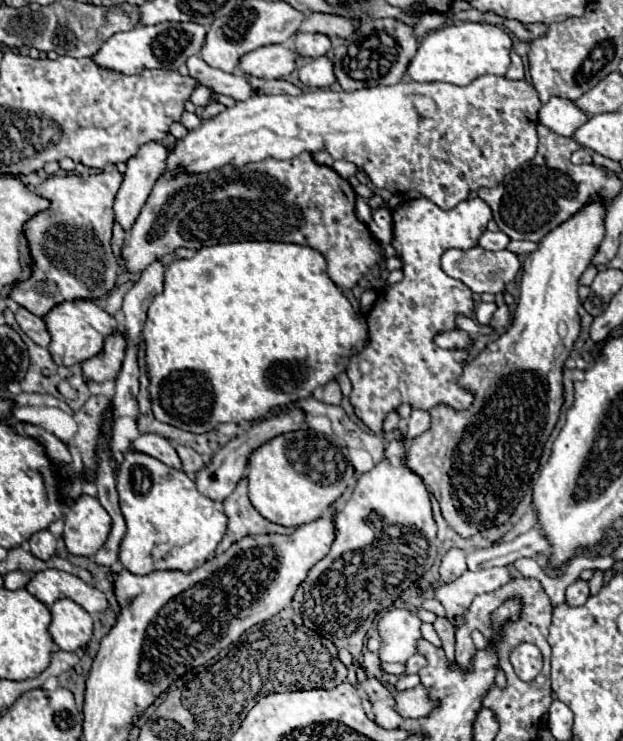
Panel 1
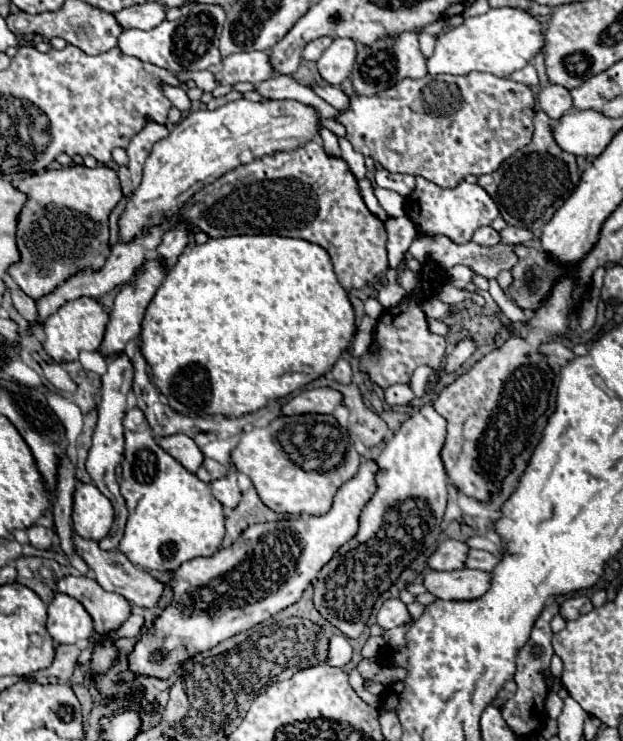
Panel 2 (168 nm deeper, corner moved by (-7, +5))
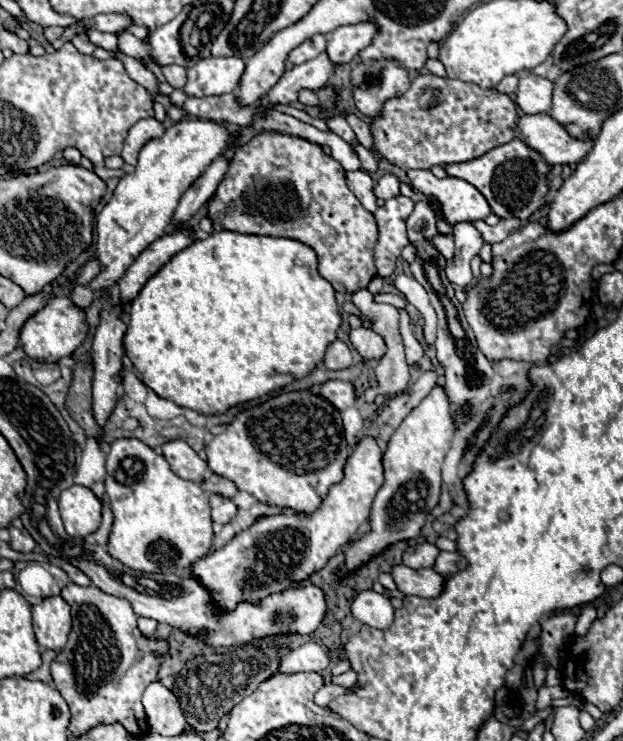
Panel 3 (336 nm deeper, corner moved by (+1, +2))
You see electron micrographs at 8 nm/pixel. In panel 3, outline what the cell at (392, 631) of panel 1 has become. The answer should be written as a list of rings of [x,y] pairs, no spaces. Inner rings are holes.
[[[374,590],[360,592],[352,602],[352,614],[358,622],[384,630],[394,622],[394,608],[390,600]]]

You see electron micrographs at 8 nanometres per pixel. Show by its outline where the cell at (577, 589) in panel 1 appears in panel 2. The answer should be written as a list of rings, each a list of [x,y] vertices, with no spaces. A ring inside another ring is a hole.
[[[580,595],[580,597],[570,597],[570,599],[566,599],[566,601],[562,603],[562,607],[560,607],[560,615],[562,615],[566,621],[572,621],[572,619],[578,619],[580,615],[584,615],[584,613],[590,613],[592,609],[594,609],[594,607],[592,607],[590,599],[584,597],[584,595]]]

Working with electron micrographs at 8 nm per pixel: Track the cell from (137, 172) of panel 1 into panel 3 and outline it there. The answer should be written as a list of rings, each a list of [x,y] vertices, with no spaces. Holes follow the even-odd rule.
[[[144,118],[140,122],[136,122],[130,132],[128,132],[128,138],[124,142],[124,148],[122,148],[122,158],[128,166],[136,166],[138,162],[138,152],[140,148],[152,140],[152,138],[158,138],[164,134],[164,124],[160,124],[156,118]]]

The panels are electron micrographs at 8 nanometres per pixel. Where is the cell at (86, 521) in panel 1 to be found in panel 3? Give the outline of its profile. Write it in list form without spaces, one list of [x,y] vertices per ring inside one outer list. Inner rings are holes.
[[[70,486],[60,494],[60,514],[64,528],[70,536],[86,538],[100,526],[102,504],[96,494],[86,486]]]

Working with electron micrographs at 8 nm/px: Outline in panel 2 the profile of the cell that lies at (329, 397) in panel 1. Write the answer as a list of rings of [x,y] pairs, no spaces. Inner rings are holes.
[[[342,355],[342,357],[336,361],[336,365],[332,367],[332,375],[334,375],[334,379],[340,381],[340,383],[350,383],[350,381],[352,381],[352,367],[350,367],[348,357]]]

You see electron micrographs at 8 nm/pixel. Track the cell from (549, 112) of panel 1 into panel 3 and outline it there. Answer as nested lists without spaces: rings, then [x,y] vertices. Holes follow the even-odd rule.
[[[520,74],[516,104],[526,114],[548,114],[552,108],[552,90],[554,84],[548,78],[534,74],[526,74],[526,76]]]

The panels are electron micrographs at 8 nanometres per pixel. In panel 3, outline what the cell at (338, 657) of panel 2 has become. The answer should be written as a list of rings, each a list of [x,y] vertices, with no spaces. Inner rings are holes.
[[[306,642],[304,646],[290,650],[282,660],[280,672],[322,672],[330,666],[330,652],[324,644]]]

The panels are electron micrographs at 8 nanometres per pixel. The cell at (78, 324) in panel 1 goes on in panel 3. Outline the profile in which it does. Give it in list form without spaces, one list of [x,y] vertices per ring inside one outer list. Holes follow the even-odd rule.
[[[54,296],[40,312],[36,312],[32,318],[26,320],[20,332],[20,344],[24,352],[38,362],[58,362],[64,356],[72,356],[76,348],[82,346],[82,342],[88,336],[88,320],[86,312],[78,308],[70,296]]]

